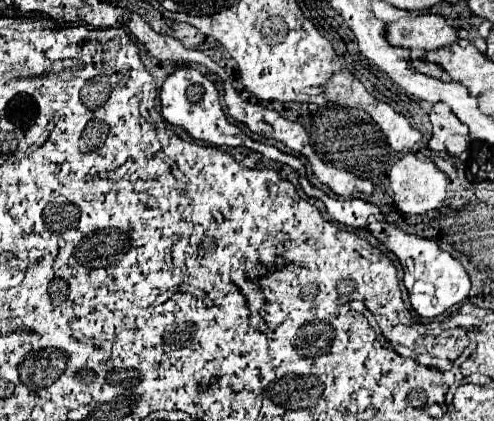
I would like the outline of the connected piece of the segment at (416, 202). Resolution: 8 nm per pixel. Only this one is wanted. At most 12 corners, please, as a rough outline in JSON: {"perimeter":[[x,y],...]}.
{"perimeter":[[409,152],[389,182],[403,214],[441,208],[449,176]]}

